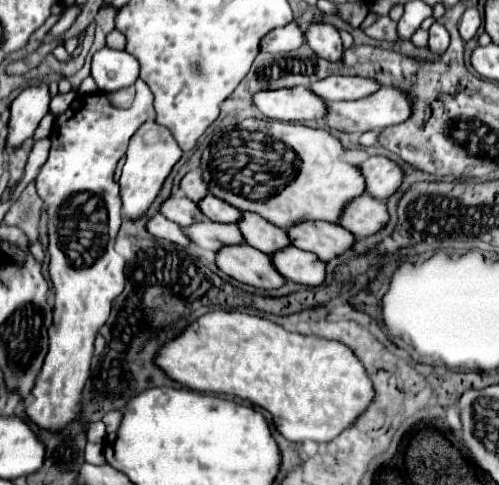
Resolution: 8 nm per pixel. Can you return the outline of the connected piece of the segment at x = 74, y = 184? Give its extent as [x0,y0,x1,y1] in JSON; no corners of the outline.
[25,78,155,432]

